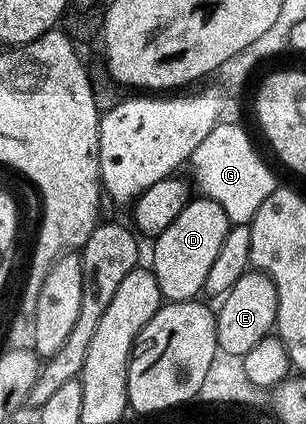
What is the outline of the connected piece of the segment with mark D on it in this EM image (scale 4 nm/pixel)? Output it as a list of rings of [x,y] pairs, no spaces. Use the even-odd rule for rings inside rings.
[[[192,197],[182,213],[166,225],[164,232],[155,236],[150,269],[156,275],[158,289],[165,300],[180,303],[184,299],[196,299],[203,292],[206,273],[210,273],[210,265],[214,265],[214,257],[218,257],[222,241],[226,241],[229,226],[226,213],[216,201]]]

